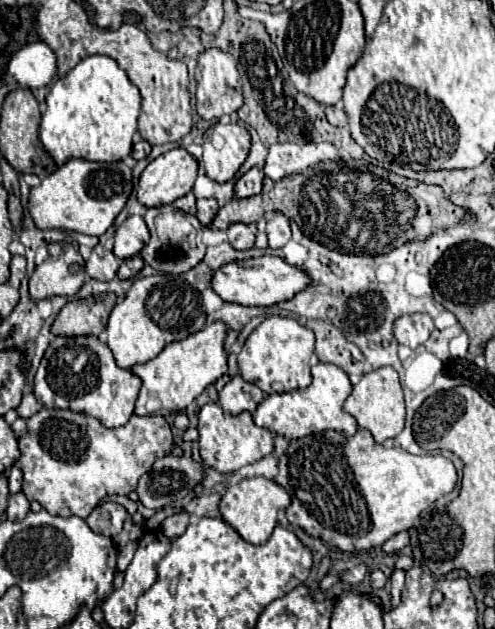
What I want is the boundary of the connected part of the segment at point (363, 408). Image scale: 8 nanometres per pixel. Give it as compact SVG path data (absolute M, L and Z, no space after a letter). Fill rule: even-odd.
M380 367L362 375L362 379L354 385L350 397L344 401L344 411L358 421L358 427L368 429L376 443L384 443L400 435L404 429L406 411L404 411L404 397L402 397L402 387L400 387L396 369Z

